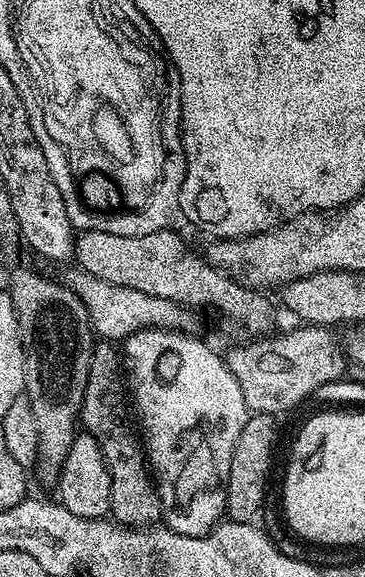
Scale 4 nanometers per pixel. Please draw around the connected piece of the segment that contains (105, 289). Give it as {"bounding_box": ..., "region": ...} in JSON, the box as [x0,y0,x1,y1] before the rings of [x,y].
{"bounding_box":[66,268,201,344],"region":[[[79,268],[73,271],[73,274],[66,278],[66,285],[68,289],[74,291],[78,300],[82,300],[97,339],[120,344],[134,332],[151,326],[155,326],[158,330],[178,330],[181,334],[201,333],[201,315],[189,307],[180,306],[170,300],[162,300],[161,297],[146,296],[146,292],[138,292],[136,288],[122,288],[122,284],[110,284],[106,280],[98,280],[98,276],[90,276],[90,272]]]}

